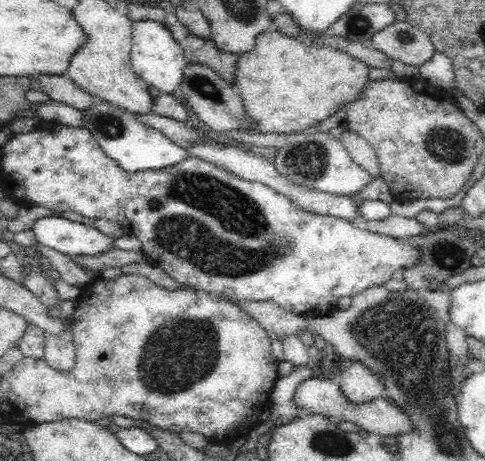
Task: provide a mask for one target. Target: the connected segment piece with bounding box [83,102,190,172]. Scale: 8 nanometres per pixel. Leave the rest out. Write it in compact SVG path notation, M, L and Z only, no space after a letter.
M112 104L92 105L92 108L83 112L85 130L92 133L106 157L114 160L126 172L151 171L179 165L180 161L187 160L188 152L164 136L158 130L147 126L133 118L132 113L124 111L119 106Z

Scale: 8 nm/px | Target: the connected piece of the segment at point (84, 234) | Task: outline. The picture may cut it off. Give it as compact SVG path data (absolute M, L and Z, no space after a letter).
M46 216L34 220L34 236L46 248L69 256L94 256L112 249L114 239L95 227L72 222L64 217Z

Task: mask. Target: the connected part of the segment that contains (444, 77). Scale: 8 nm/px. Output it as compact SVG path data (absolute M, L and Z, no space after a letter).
M435 51L430 56L430 60L418 66L419 77L424 78L426 83L432 86L443 89L445 91L452 91L456 88L455 72L453 71L452 61L450 57Z

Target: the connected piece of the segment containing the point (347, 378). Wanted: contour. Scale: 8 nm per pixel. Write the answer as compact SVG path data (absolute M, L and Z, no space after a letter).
M353 362L336 378L344 399L350 403L369 403L384 397L384 385L380 376L374 375L361 362Z

